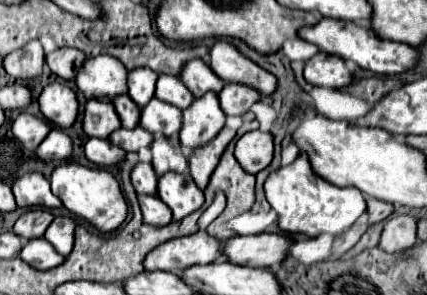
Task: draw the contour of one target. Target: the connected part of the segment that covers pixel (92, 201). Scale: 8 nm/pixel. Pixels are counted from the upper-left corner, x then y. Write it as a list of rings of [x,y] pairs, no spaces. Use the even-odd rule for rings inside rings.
[[[61,162],[59,166],[55,166],[49,182],[51,182],[53,194],[57,198],[61,198],[63,206],[69,212],[89,220],[101,232],[113,232],[127,218],[125,196],[119,188],[117,180],[113,178],[113,174],[109,174],[105,170],[85,168],[81,164],[71,164],[71,162]]]

